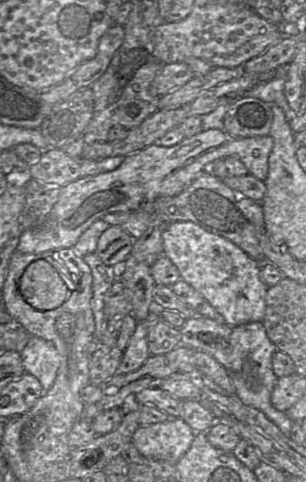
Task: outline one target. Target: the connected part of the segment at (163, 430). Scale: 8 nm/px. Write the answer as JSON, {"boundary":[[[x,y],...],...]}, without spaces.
{"boundary":[[[169,417],[163,422],[138,427],[131,443],[144,459],[172,462],[188,449],[193,436],[193,430],[181,418]]]}

